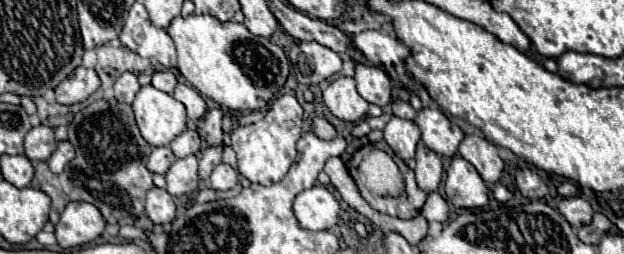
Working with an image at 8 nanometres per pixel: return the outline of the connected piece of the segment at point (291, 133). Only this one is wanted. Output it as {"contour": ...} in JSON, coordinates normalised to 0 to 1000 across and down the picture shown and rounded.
{"contour":[[[455,370],[442,386],[429,433],[429,449],[407,488],[397,496],[378,496],[369,528],[369,575],[378,598],[381,622],[381,677],[397,701],[401,717],[436,732],[439,717],[452,709],[465,661],[465,646],[474,630],[474,559],[484,528],[484,417],[481,402]]]}

